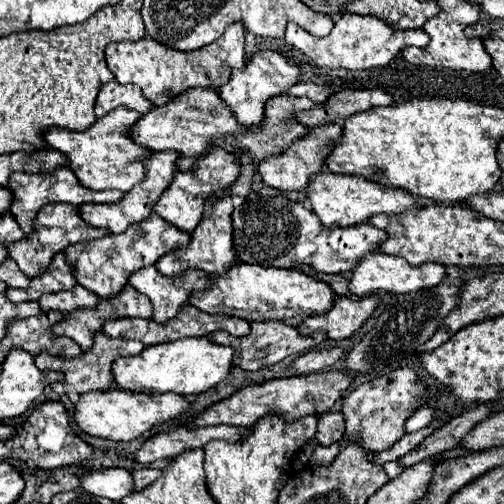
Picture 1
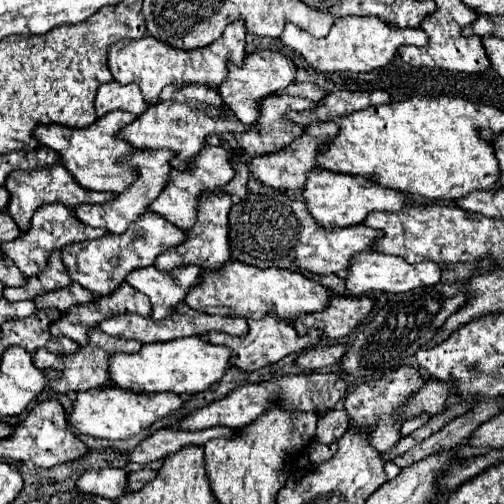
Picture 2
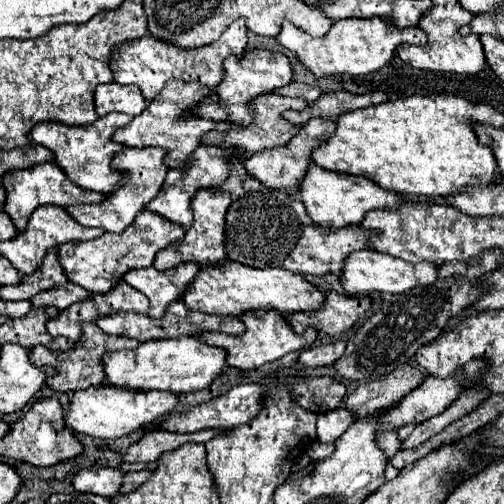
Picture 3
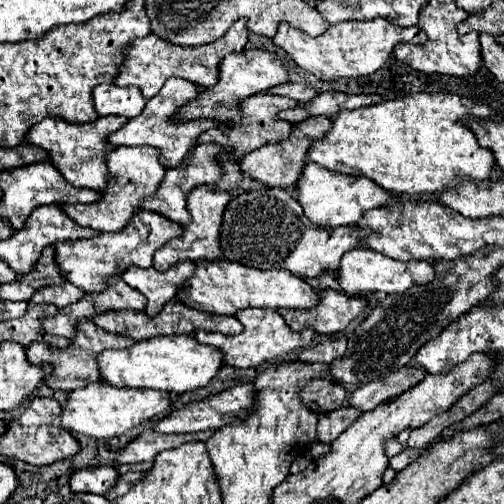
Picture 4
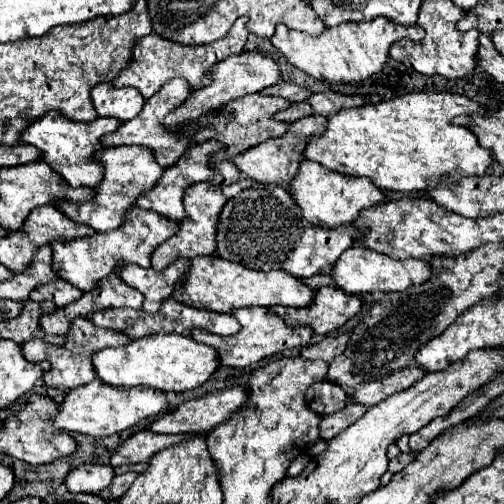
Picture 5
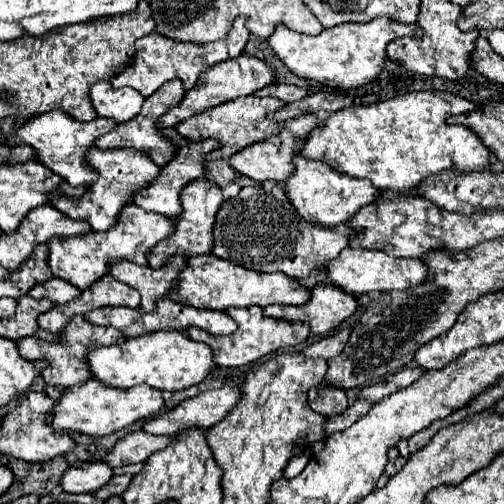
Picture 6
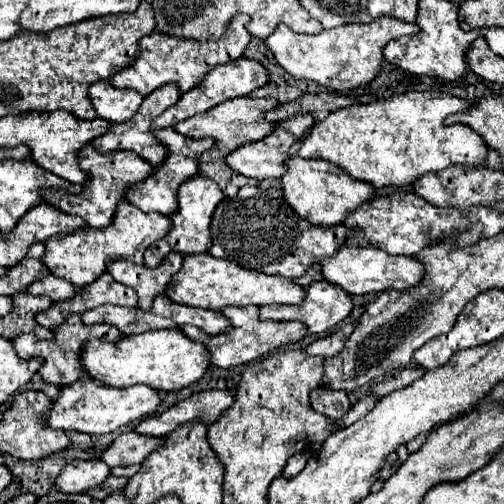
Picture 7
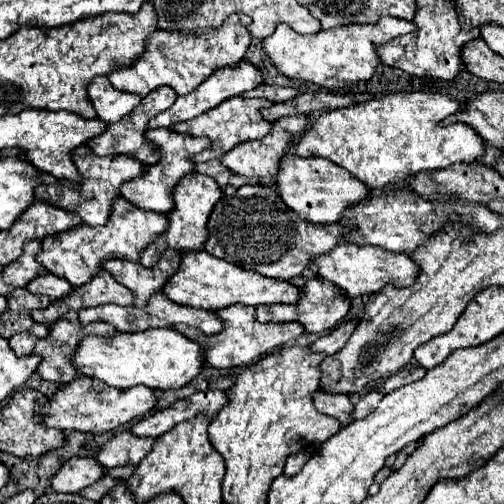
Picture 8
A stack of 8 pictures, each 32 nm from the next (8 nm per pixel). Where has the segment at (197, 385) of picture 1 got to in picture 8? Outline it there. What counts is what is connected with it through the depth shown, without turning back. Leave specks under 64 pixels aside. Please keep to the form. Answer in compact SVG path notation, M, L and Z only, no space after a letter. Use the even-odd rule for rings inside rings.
M150 328L138 334L116 334L114 338L86 336L80 350L74 352L78 374L98 378L114 388L132 388L144 384L154 390L176 390L190 384L206 366L204 348L172 328Z

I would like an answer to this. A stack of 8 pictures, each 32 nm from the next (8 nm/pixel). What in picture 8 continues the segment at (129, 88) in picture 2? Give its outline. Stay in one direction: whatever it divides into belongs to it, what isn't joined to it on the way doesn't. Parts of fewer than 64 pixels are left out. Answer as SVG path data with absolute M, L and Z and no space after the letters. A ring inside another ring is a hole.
M106 76L90 82L88 96L98 112L98 118L104 122L118 122L124 116L130 116L132 110L142 102L142 98L132 92L116 90Z

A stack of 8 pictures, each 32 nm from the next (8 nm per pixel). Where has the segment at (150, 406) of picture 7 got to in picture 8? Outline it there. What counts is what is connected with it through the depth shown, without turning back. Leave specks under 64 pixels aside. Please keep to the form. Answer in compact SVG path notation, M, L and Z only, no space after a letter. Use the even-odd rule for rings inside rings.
M80 376L72 380L72 384L60 386L54 398L44 406L42 418L44 424L58 430L78 430L78 432L90 432L90 434L102 434L112 432L136 418L142 418L150 414L158 404L158 398L150 388L134 386L128 390L108 388L102 380Z

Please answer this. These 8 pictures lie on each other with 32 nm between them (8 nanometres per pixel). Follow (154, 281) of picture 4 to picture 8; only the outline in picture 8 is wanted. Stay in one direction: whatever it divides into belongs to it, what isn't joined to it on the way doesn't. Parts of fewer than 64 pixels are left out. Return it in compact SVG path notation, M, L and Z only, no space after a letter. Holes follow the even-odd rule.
M164 252L160 258L160 264L156 268L144 268L138 262L130 260L108 260L104 262L104 268L124 286L128 286L136 296L136 308L146 308L152 294L160 292L164 284L168 282L172 268L170 258L176 252Z

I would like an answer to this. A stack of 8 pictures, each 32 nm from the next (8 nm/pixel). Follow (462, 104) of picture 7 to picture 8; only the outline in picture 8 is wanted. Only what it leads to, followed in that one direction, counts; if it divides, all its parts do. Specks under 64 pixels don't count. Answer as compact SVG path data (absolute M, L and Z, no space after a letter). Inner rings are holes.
M400 92L390 94L380 100L370 100L364 104L356 104L350 108L340 108L326 112L314 120L312 128L304 132L298 142L298 156L310 158L320 156L328 158L334 164L346 168L354 178L368 184L370 188L382 188L388 184L404 184L406 178L416 176L420 172L432 172L440 168L448 168L454 162L478 162L484 156L484 140L466 124L450 124L442 126L440 120L460 110L460 102L440 94L440 92Z

